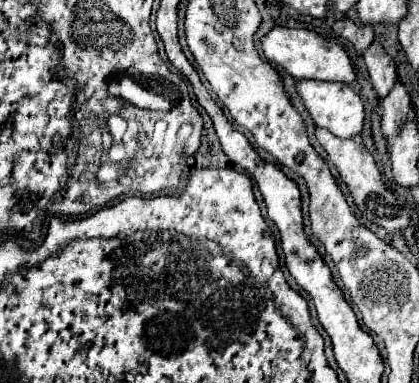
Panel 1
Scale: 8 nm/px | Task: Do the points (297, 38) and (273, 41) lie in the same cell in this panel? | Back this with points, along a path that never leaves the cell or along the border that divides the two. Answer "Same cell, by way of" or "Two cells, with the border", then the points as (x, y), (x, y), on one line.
Same cell, by way of (285, 41)

